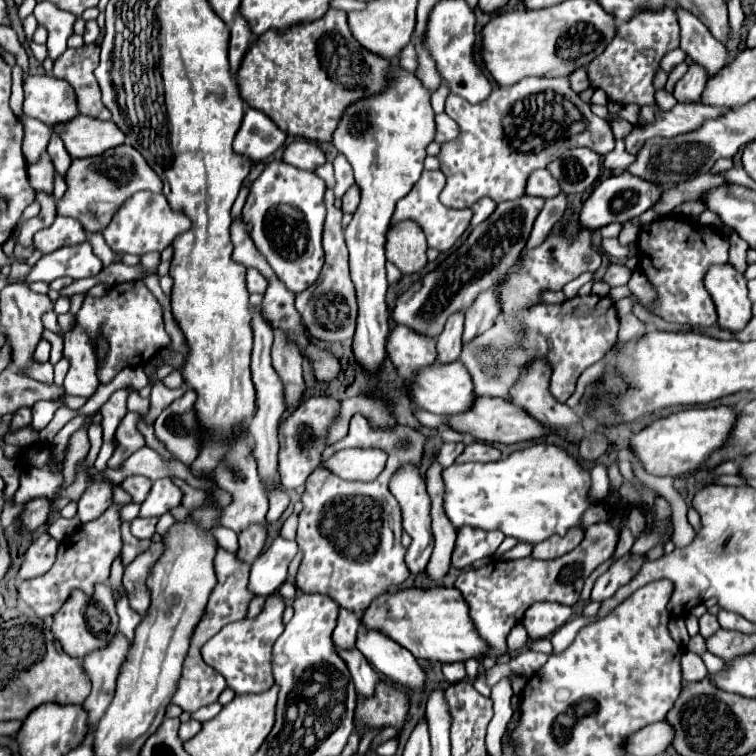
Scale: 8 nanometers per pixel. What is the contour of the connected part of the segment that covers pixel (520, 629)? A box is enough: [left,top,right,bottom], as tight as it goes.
[508,624,528,654]

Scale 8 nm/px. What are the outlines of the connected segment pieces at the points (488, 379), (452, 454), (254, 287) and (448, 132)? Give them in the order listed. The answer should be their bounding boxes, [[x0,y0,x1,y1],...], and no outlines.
[[460,294,618,402],[438,444,464,468],[246,268,266,294],[436,114,460,144]]

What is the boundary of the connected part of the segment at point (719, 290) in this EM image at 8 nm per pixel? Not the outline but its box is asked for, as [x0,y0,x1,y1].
[704,264,752,334]

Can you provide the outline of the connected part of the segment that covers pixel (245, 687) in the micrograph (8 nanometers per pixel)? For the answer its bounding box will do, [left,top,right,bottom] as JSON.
[202,594,284,694]

